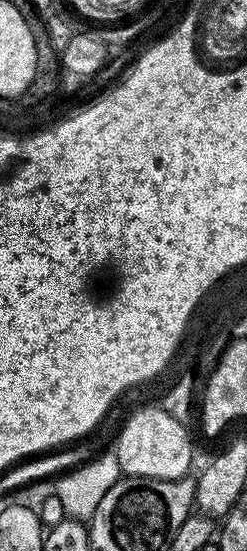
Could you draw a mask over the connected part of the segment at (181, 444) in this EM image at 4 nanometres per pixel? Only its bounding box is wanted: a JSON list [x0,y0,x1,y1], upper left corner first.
[113,407,193,481]

